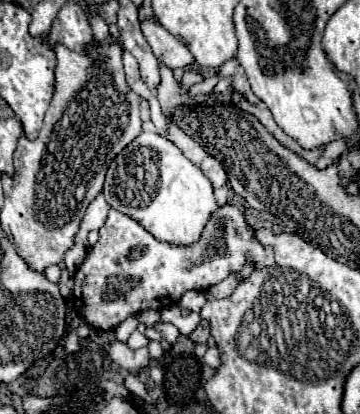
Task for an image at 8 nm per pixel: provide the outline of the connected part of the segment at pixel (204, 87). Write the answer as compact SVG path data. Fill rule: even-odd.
M216 73L213 77L208 78L200 83L197 83L197 84L193 85L192 87L190 87L189 96L193 97L195 95L209 94L212 91L213 87L215 87L215 85L217 85L217 83L220 80L221 80L221 78Z

